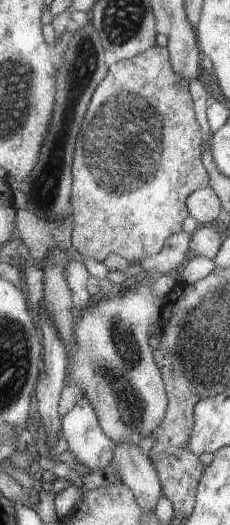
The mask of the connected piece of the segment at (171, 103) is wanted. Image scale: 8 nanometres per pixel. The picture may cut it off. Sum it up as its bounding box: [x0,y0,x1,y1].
[72,46,209,264]

